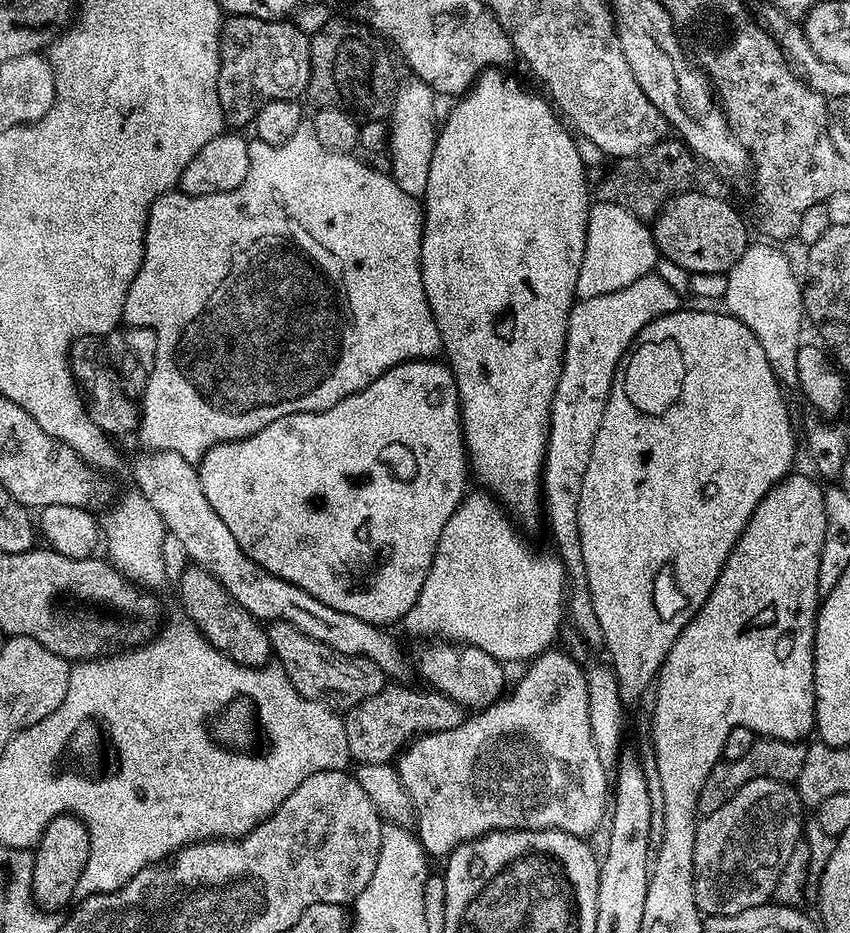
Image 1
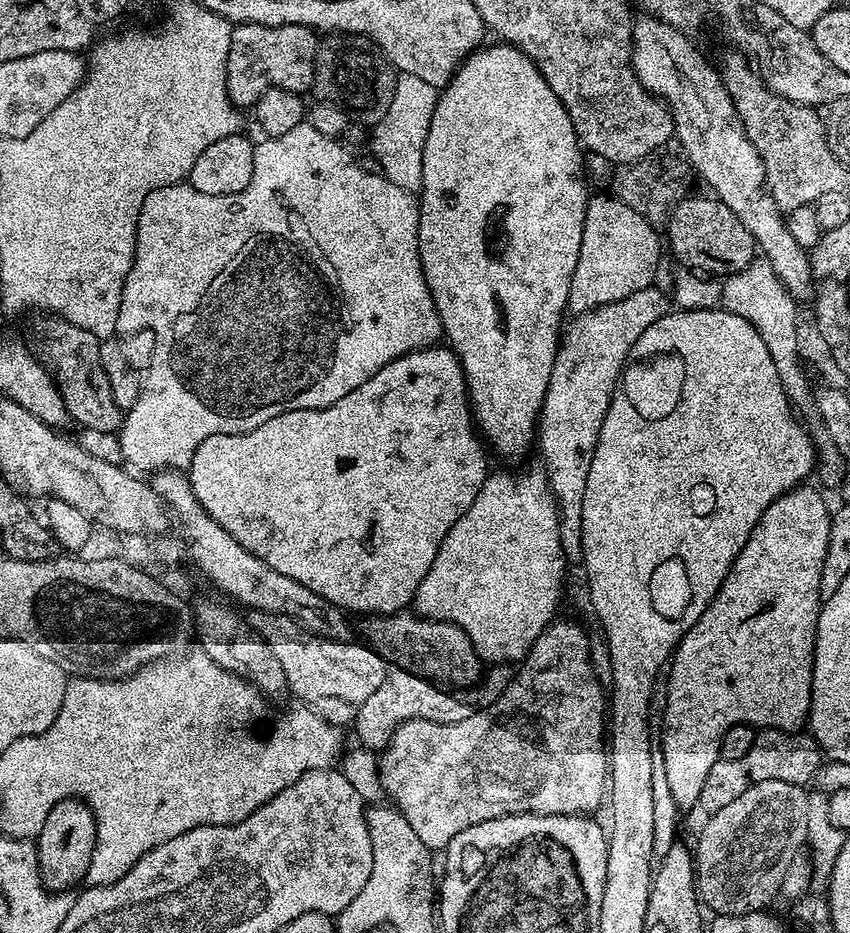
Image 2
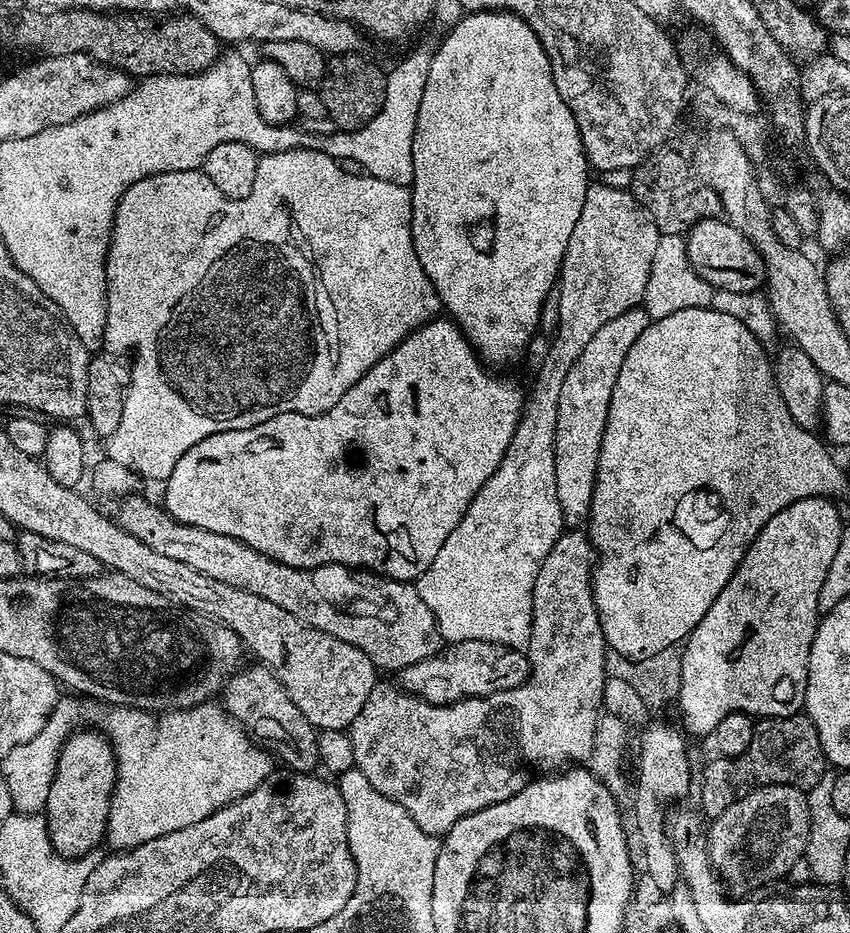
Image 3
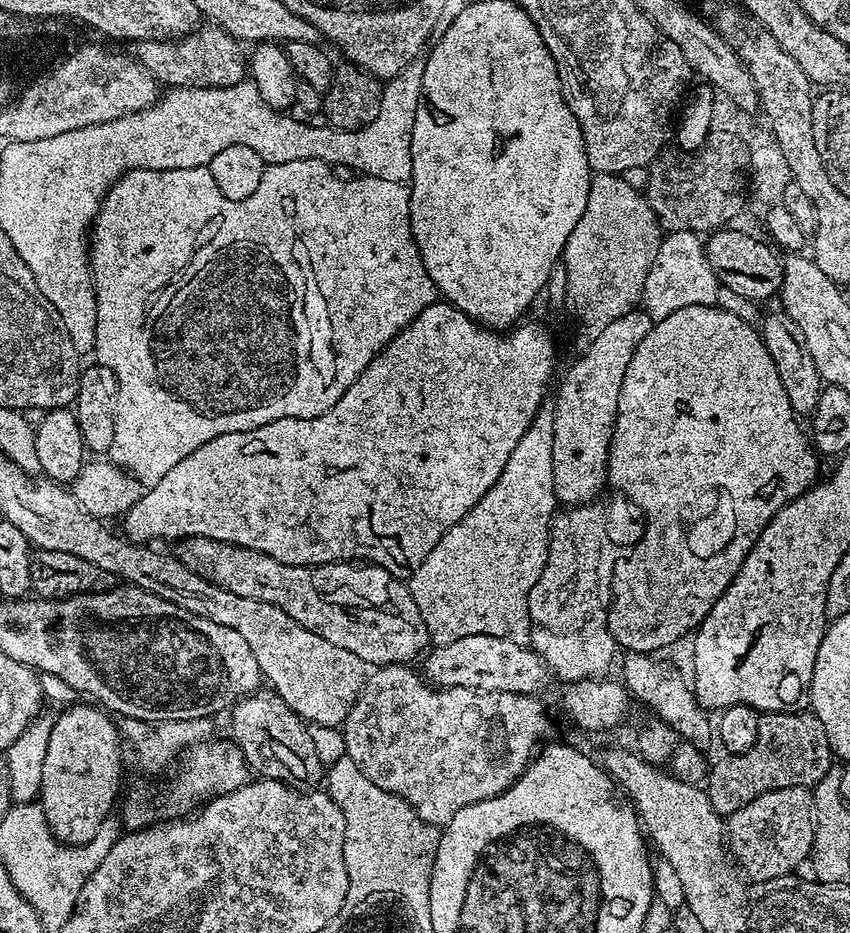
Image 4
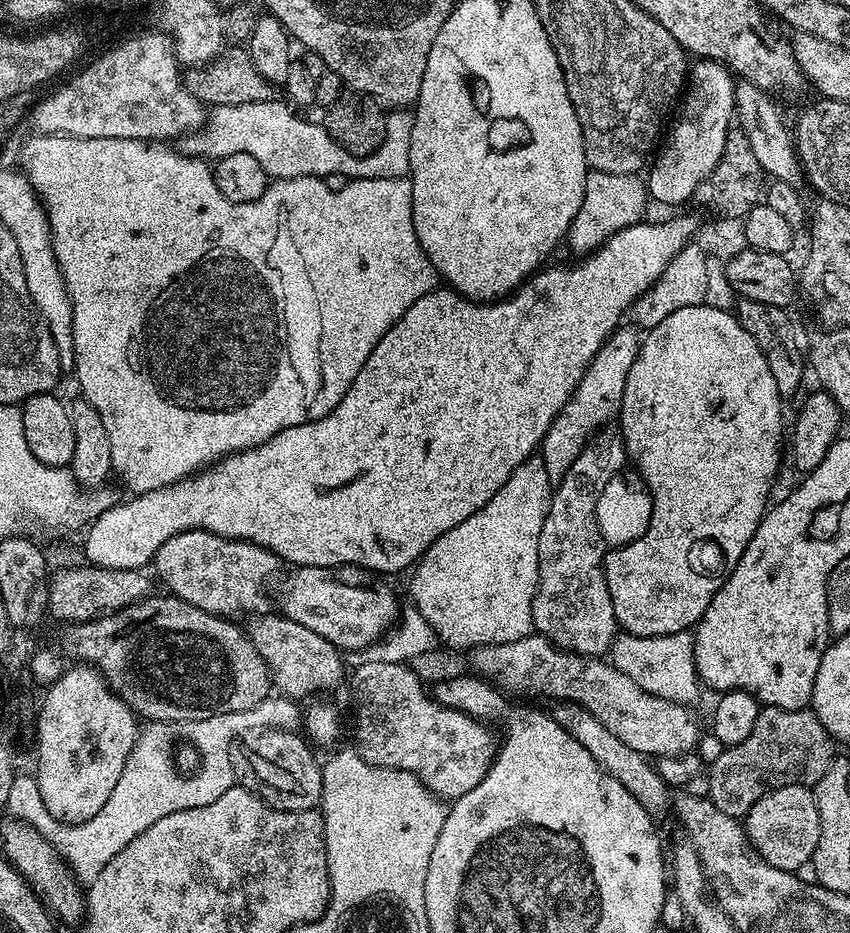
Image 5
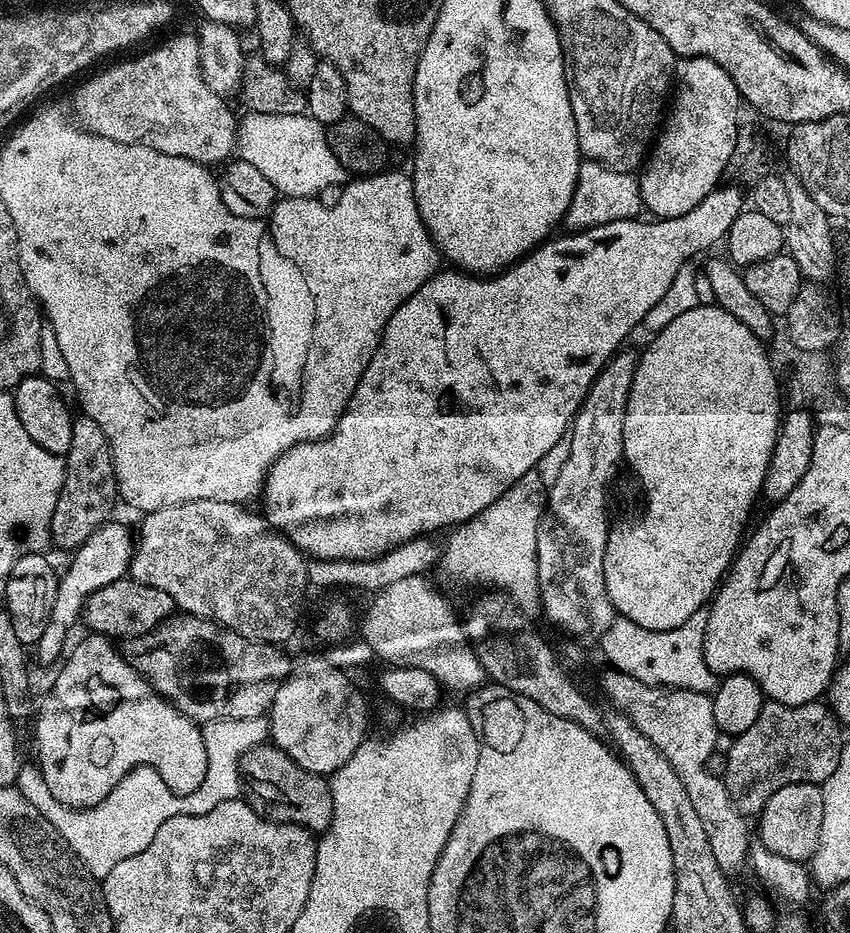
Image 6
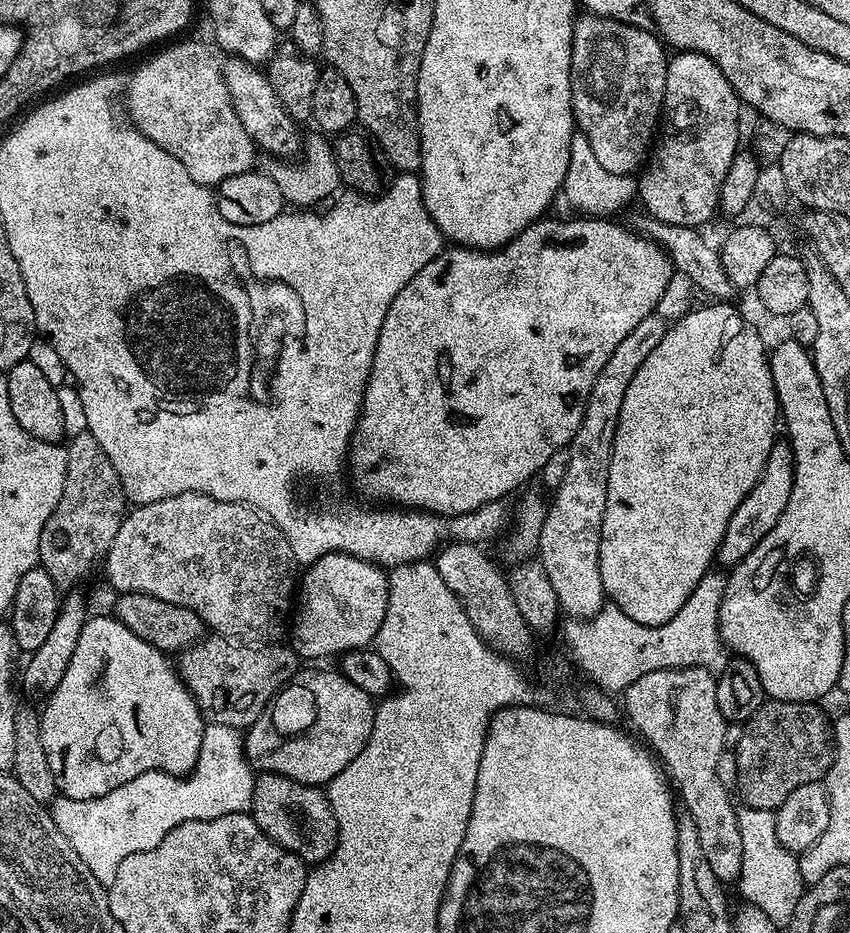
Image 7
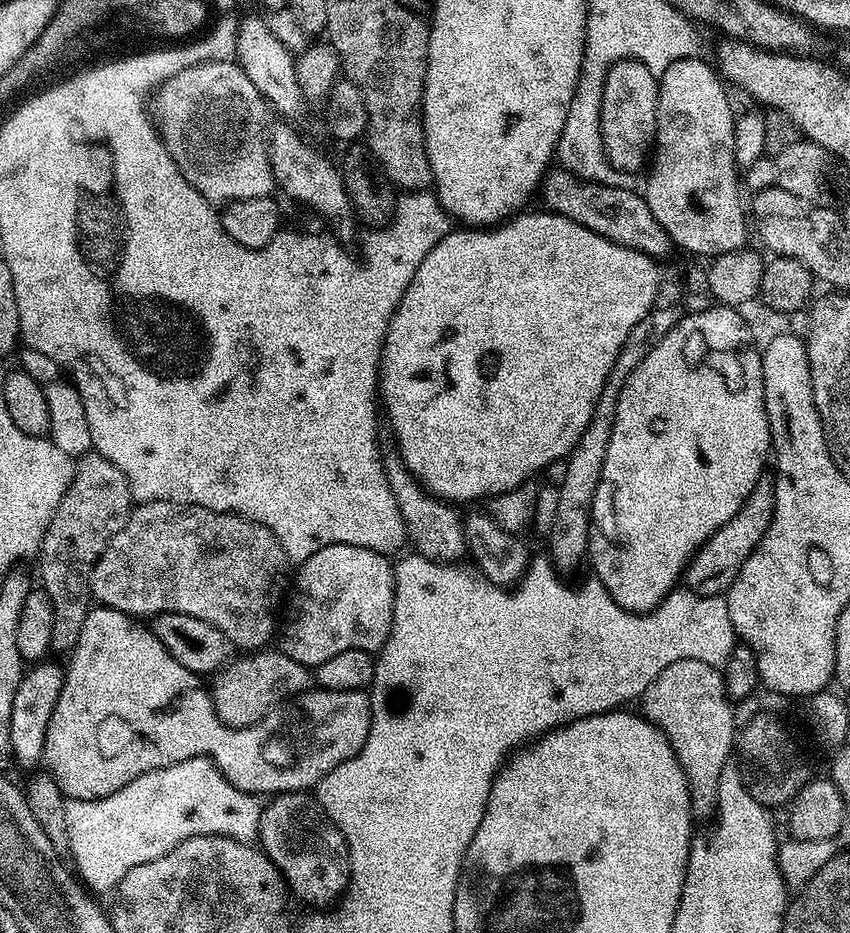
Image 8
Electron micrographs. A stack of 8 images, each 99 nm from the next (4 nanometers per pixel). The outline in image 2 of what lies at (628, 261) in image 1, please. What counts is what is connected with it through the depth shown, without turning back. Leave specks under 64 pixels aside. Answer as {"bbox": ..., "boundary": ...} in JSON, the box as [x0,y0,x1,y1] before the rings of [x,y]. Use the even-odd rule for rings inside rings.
{"bbox":[567,194,662,312],"boundary":[[[611,194],[593,195],[586,206],[578,264],[570,278],[567,311],[593,312],[622,298],[630,298],[630,294],[638,294],[638,290],[653,287],[655,280],[652,279],[660,264],[660,244],[662,248],[661,233],[642,214],[630,210],[630,206]]]}

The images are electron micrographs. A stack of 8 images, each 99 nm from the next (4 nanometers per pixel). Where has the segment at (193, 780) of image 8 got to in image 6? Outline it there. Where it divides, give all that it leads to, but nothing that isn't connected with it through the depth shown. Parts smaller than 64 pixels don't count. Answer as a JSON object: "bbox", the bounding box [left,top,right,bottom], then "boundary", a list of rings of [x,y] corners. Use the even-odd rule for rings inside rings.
{"bbox":[82,716,269,870],"boundary":[[[264,716],[258,718],[242,718],[241,720],[212,720],[210,723],[203,725],[204,734],[204,780],[194,790],[185,796],[177,796],[168,788],[168,783],[159,776],[154,769],[147,766],[141,766],[130,770],[110,794],[98,806],[93,808],[82,808],[82,848],[88,844],[84,836],[90,834],[90,850],[104,850],[104,868],[114,870],[118,862],[126,858],[134,858],[134,854],[142,854],[150,842],[154,842],[154,834],[158,834],[158,826],[175,816],[193,816],[194,814],[206,814],[206,810],[214,810],[227,800],[235,800],[241,795],[240,784],[242,785],[242,761],[250,749],[263,745],[269,739],[268,722]]]}

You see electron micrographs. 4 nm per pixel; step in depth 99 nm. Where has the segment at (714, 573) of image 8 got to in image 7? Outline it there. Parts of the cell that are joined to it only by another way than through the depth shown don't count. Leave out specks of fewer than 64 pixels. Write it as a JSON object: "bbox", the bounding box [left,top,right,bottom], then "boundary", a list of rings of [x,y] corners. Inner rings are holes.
{"bbox":[715,442,793,570],"boundary":[[[777,442],[770,450],[770,458],[766,458],[766,466],[758,482],[754,482],[754,490],[750,490],[750,494],[742,498],[738,510],[734,510],[734,518],[730,518],[730,526],[726,526],[726,534],[722,538],[719,550],[716,551],[715,558],[715,563],[721,569],[731,570],[737,564],[741,564],[746,554],[750,554],[750,550],[754,550],[754,546],[758,546],[758,542],[762,542],[762,538],[766,538],[766,534],[770,534],[770,530],[778,526],[778,518],[782,518],[782,510],[786,510],[786,502],[790,502],[790,490],[793,486],[792,448],[787,442]]]}

